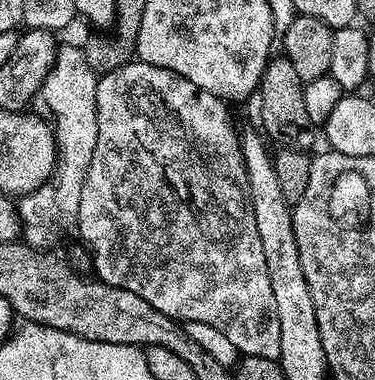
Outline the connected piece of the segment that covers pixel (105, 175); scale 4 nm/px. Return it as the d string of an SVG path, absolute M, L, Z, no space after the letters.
M133 59L125 66L100 74L97 79L97 149L93 149L93 161L81 189L79 222L77 232L91 250L91 263L99 282L108 283L117 289L129 289L137 297L149 301L153 309L161 309L170 319L180 324L200 323L213 325L238 349L240 356L269 357L278 360L281 353L281 325L277 321L277 305L273 302L273 289L269 286L269 273L265 269L265 252L261 249L261 237L257 237L257 225L253 221L245 189L237 181L243 172L243 152L238 130L235 131L227 115L227 106L218 96L203 91L185 77L160 66L149 65Z

